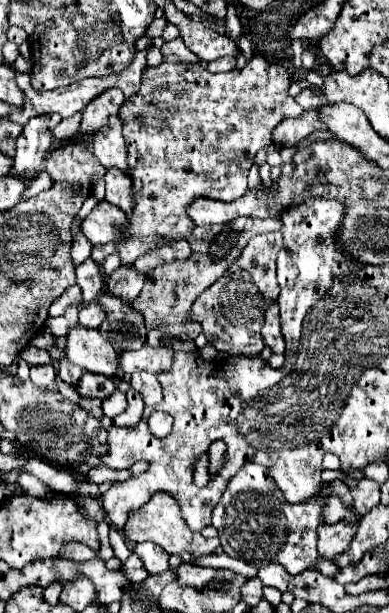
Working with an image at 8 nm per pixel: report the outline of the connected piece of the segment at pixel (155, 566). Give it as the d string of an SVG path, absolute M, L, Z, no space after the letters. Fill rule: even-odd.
M151 541L137 543L135 545L135 553L145 563L149 575L159 575L159 573L163 573L163 571L169 569L169 555L157 543L151 543Z

